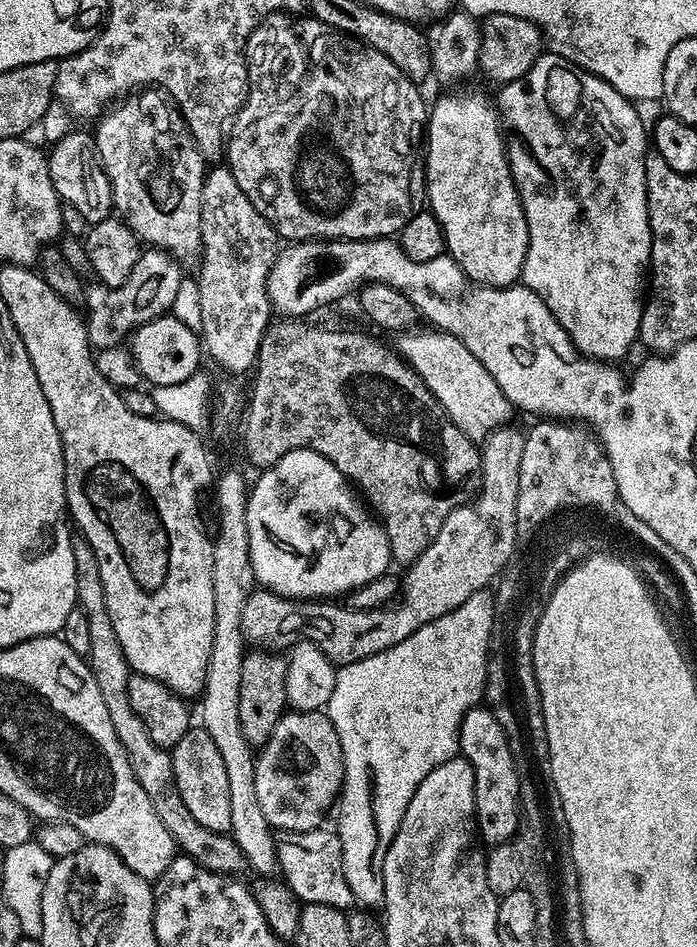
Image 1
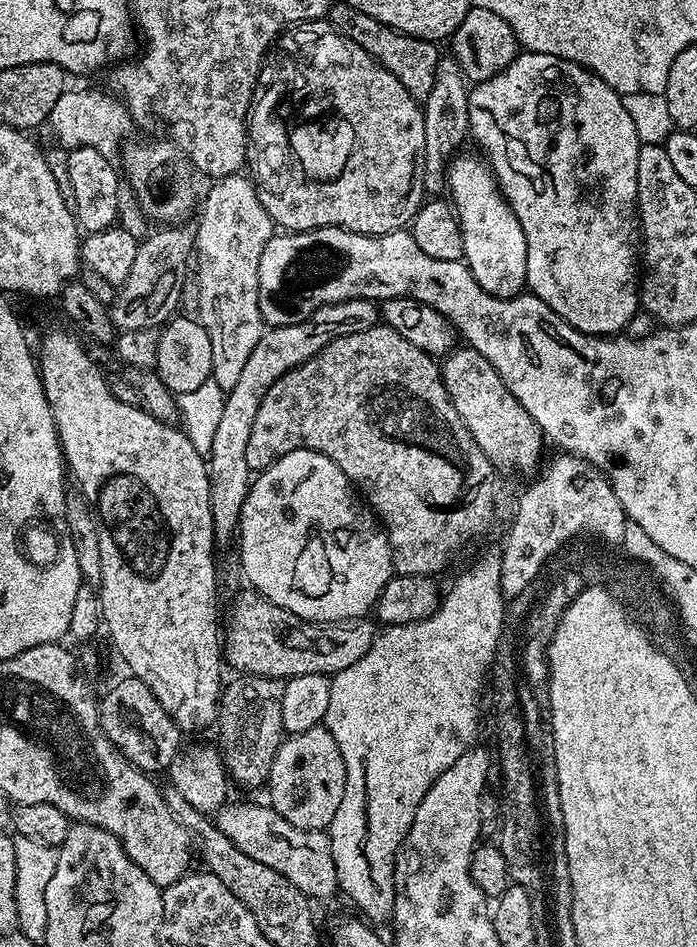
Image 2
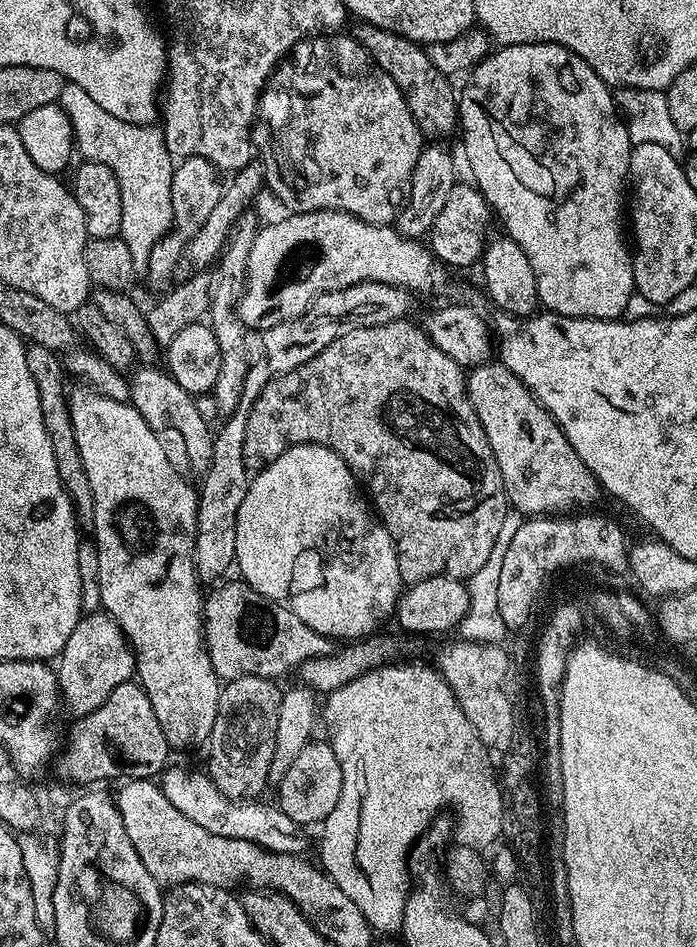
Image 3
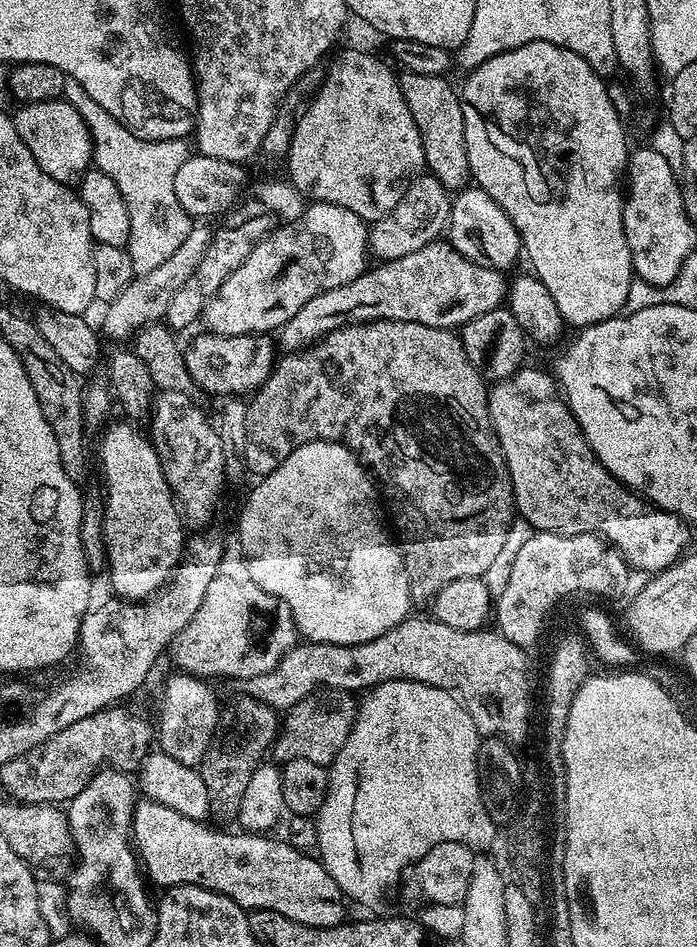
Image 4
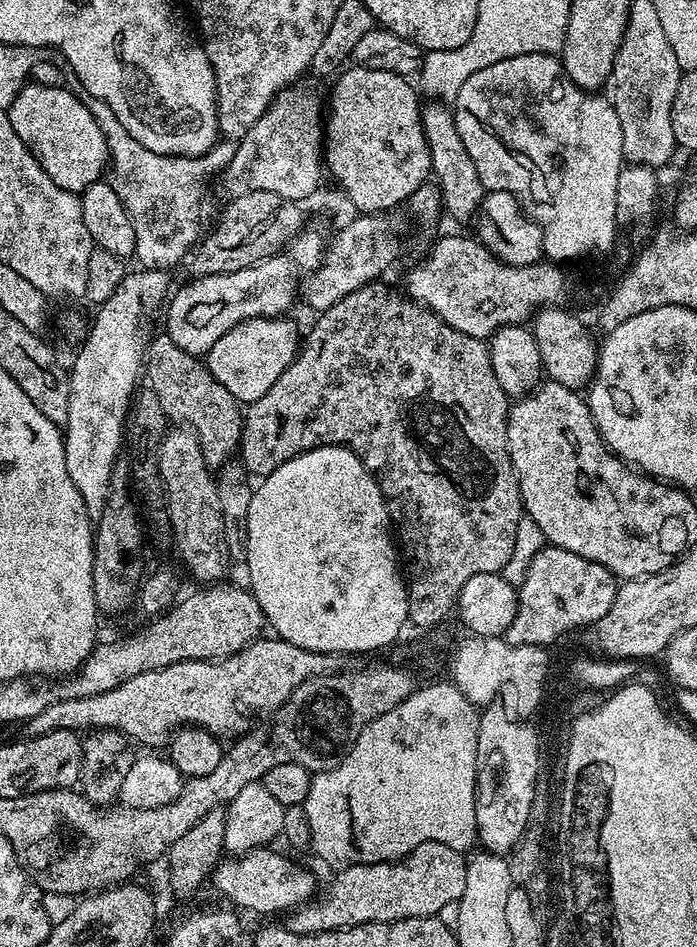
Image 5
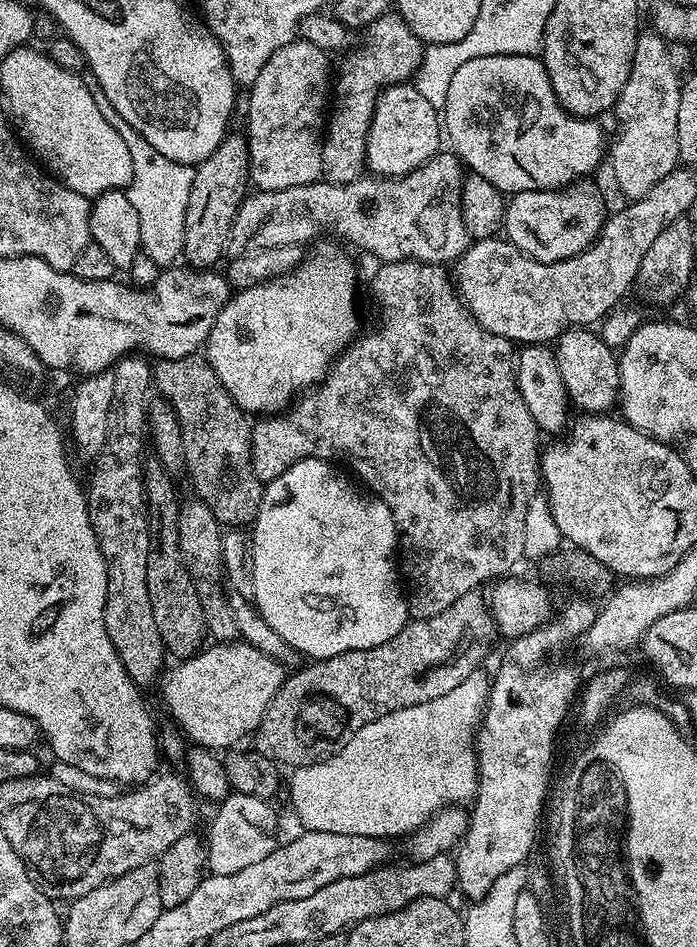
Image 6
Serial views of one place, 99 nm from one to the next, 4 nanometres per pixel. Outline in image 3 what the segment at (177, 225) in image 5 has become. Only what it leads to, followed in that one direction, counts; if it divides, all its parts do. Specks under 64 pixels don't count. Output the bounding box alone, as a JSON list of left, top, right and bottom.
[58,83,174,274]

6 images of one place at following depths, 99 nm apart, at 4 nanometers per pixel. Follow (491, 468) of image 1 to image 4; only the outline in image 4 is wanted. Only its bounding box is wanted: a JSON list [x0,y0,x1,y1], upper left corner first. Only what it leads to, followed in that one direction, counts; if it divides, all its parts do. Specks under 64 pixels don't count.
[170,574,298,682]

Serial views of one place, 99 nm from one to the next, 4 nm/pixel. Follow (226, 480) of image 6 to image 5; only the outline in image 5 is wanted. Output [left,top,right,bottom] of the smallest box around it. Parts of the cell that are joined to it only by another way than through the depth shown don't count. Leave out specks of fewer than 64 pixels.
[146,334,244,470]

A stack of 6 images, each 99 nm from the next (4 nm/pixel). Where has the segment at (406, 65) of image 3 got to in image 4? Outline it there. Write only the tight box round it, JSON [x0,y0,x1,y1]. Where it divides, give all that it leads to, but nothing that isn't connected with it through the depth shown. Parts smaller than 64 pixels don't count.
[398,71,470,194]

